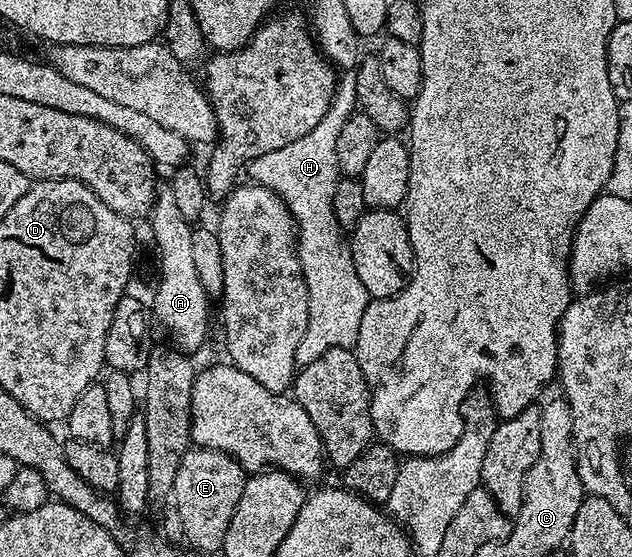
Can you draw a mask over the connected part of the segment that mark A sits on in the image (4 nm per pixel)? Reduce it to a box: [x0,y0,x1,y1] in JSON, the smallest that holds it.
[150,186,210,354]

